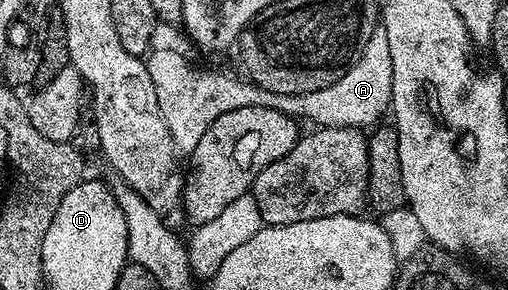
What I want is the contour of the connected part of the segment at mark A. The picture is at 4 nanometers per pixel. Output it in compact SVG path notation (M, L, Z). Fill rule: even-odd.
M377 25L373 35L365 43L354 63L343 73L341 79L319 91L284 95L265 91L263 103L271 110L281 111L296 119L311 119L319 127L353 126L366 128L385 113L391 104L393 65L389 52L389 37L382 25Z

